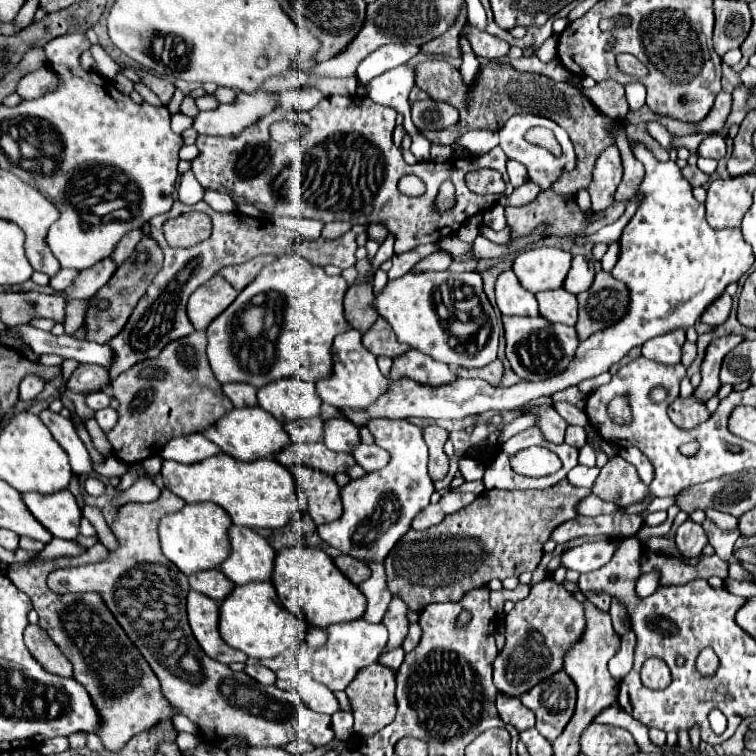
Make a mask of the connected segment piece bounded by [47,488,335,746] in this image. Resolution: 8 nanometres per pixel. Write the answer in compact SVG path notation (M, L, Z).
M167 488L161 490L161 496L155 502L147 502L147 504L135 502L135 504L123 506L113 518L113 524L109 526L119 546L115 550L109 550L109 556L103 562L85 564L77 568L53 570L47 578L49 590L55 594L97 592L101 600L105 602L105 606L111 610L111 614L117 618L117 622L121 624L129 640L139 648L143 658L149 662L151 670L157 674L167 700L181 714L185 714L191 722L195 722L201 728L209 744L217 744L221 738L231 736L231 734L247 738L249 746L283 746L295 740L307 740L315 746L329 744L335 738L333 728L331 728L331 716L313 712L301 700L301 696L293 690L279 690L277 686L263 686L251 676L247 676L245 672L229 670L229 666L211 660L197 644L187 624L187 612L185 612L185 602L187 602L187 592L189 592L187 576L175 564L171 564L171 560L163 556L161 546L159 546L159 534L157 534L159 520L165 514L181 510L183 506L185 502L173 492L167 492Z

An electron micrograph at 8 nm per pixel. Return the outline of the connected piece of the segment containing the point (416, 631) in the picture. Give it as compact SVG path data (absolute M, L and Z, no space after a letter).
M411 622L409 624L409 632L407 632L407 638L405 638L405 642L403 642L403 650L405 652L411 652L417 644L419 644L419 640L421 640L421 628L419 628L419 624L417 622Z

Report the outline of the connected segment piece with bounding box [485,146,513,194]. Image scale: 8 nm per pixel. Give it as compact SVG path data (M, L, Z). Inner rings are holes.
M495 146L491 152L485 154L485 166L487 166L487 168L497 168L497 170L503 174L503 180L505 180L505 184L507 184L507 190L505 190L503 194L509 194L509 192L513 192L513 186L509 184L507 170L505 170L505 162L507 162L507 156L505 156L505 152L503 152L499 146Z

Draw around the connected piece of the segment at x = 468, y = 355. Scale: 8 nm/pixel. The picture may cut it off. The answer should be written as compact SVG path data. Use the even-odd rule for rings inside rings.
M411 270L403 278L389 280L371 302L381 318L389 322L399 342L409 344L451 368L483 368L497 358L499 322L489 304L479 272L419 272ZM469 324L467 336L455 330Z

